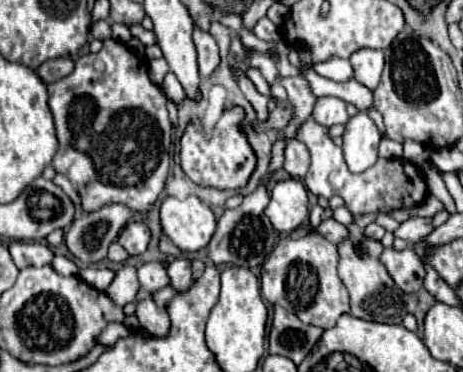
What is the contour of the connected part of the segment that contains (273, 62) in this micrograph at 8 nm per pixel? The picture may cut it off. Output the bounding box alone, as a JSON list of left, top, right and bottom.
[249,51,279,85]

